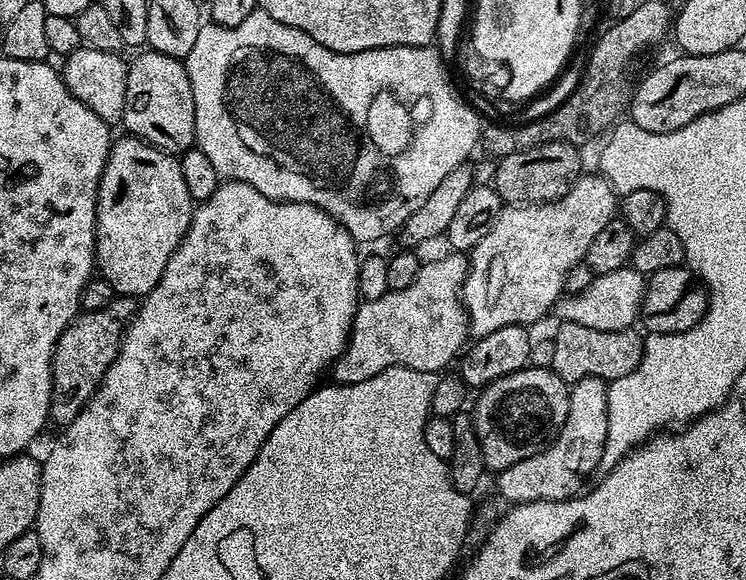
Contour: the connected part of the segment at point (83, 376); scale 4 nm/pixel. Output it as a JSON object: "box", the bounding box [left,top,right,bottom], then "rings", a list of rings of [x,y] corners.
{"box":[48,294,138,426],"rings":[[[116,294],[109,304],[102,306],[102,310],[81,311],[66,326],[52,355],[52,405],[48,415],[53,425],[63,426],[78,418],[88,399],[95,394],[106,370],[110,370],[124,340],[124,331],[137,311],[138,304],[133,297]]]}

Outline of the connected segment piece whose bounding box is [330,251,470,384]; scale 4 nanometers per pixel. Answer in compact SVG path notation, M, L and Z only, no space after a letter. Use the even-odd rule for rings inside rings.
M453 251L447 255L429 264L428 261L421 263L418 278L414 278L406 290L389 290L374 301L361 303L352 320L348 345L330 369L335 383L366 382L366 378L374 378L374 374L382 374L387 368L440 374L452 359L461 355L466 344L464 339L470 336L468 312L461 299L469 257Z

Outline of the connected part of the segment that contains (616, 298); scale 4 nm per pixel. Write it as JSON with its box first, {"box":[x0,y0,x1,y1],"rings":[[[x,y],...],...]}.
{"box":[554,266,646,331],"rings":[[[630,266],[602,275],[593,275],[590,286],[586,286],[586,290],[573,296],[565,294],[557,300],[554,309],[555,315],[560,315],[559,319],[565,324],[590,326],[590,330],[629,331],[637,323],[645,283],[646,277]]]}

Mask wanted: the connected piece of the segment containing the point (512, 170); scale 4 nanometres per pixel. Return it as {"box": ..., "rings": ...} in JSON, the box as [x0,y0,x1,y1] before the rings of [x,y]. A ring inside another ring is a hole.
{"box":[490,142,582,204],"rings":[[[546,142],[518,154],[501,156],[495,161],[496,173],[490,179],[504,204],[548,204],[566,195],[582,174],[581,149],[566,142]]]}

